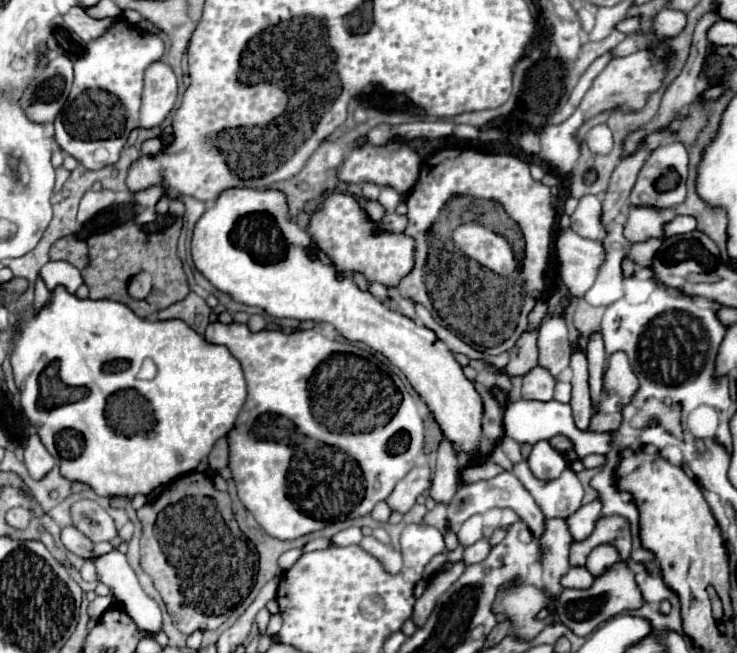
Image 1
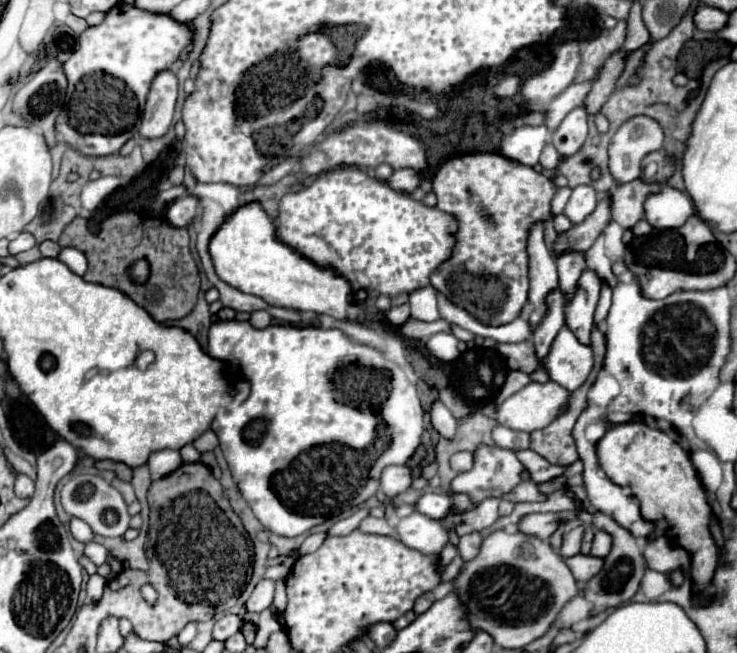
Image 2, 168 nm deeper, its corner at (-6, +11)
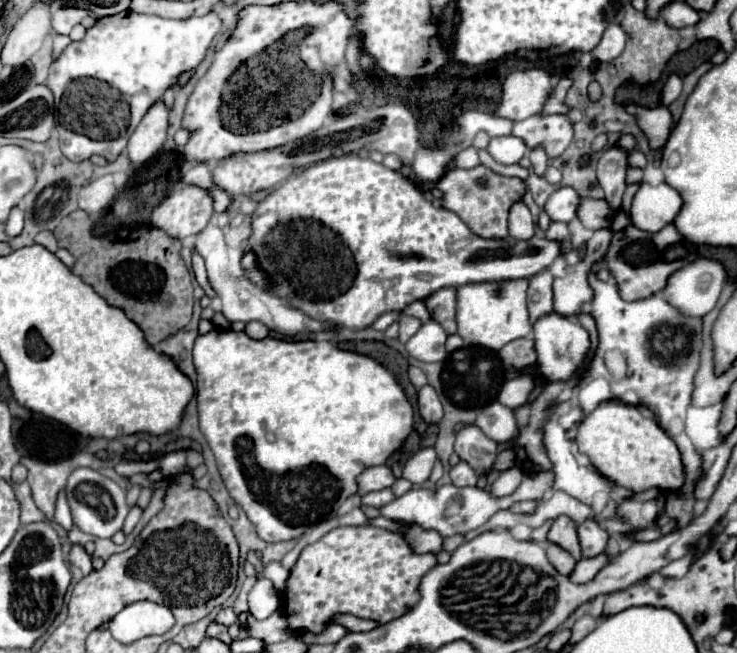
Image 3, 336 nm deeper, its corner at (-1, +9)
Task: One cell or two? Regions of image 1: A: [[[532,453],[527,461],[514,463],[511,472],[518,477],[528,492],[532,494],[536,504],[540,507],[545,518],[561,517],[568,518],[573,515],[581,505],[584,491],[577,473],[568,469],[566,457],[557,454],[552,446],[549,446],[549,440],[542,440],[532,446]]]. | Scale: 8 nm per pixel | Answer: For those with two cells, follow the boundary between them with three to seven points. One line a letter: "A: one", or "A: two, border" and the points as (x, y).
A: two, border (527, 461), (529, 470), (543, 481), (555, 478), (567, 468)

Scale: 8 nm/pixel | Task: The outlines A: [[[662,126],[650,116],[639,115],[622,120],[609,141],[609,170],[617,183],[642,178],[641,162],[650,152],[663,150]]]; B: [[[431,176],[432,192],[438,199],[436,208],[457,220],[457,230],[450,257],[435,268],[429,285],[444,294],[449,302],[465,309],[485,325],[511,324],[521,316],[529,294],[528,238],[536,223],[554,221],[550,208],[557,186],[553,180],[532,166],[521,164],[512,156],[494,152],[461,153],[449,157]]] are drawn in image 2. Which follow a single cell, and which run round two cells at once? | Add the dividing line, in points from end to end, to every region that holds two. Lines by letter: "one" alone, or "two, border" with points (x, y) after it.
A: one
B: one

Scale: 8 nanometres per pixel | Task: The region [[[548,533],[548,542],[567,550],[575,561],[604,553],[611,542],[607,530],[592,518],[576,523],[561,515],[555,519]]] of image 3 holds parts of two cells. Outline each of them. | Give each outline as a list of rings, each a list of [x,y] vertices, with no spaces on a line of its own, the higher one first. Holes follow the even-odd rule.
[[[564,515],[557,517],[548,533],[549,543],[557,544],[560,548],[567,550],[575,561],[582,558],[581,545],[577,537],[577,523],[571,518]]]
[[[588,518],[577,523],[577,537],[581,545],[582,558],[592,558],[607,551],[610,536],[595,519]]]

